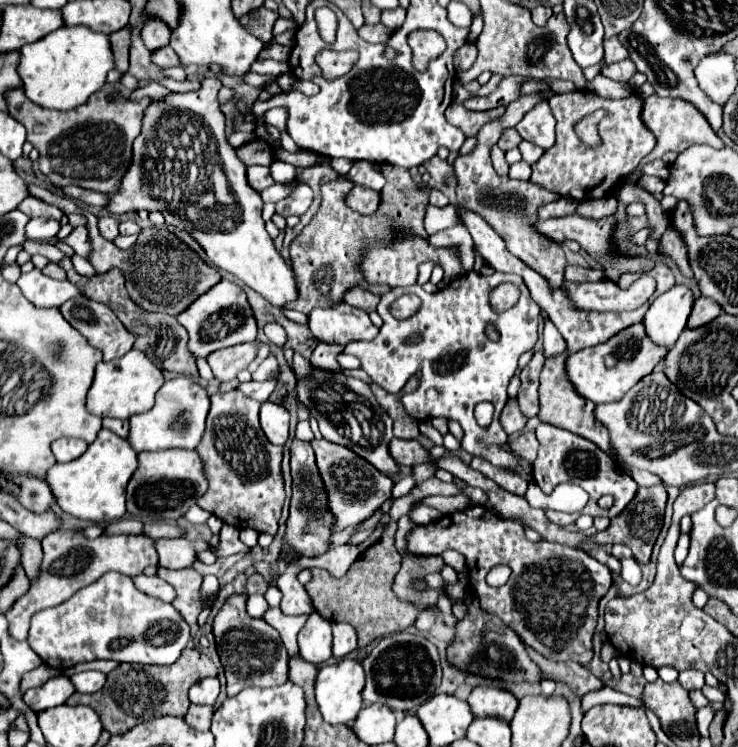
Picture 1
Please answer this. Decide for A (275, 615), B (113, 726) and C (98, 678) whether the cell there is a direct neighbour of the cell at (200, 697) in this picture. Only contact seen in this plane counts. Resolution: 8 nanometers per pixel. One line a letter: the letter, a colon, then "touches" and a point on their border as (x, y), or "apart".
A: apart
B: touches (196, 682)
C: apart

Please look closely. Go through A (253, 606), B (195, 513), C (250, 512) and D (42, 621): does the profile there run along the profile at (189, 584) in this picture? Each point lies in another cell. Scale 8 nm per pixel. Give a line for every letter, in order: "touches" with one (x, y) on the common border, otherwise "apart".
A: apart
B: apart
C: apart
D: touches (180, 613)

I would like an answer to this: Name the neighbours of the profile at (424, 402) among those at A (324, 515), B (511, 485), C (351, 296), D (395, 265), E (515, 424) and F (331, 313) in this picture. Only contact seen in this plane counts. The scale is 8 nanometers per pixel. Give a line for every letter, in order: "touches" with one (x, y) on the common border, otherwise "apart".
A: apart
B: touches (503, 466)
C: touches (378, 302)
D: touches (403, 285)
E: touches (499, 419)
F: touches (364, 340)

